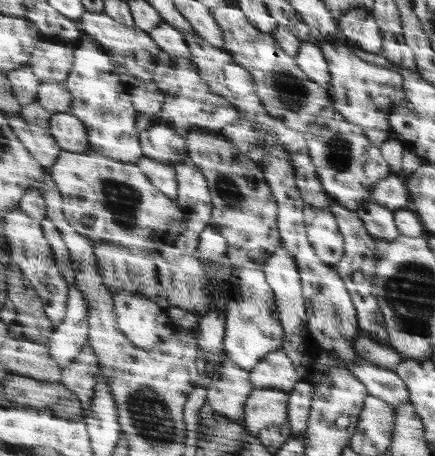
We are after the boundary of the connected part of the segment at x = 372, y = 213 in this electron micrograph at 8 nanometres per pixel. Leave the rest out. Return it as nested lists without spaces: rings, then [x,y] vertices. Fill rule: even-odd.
[[[367,199],[363,203],[363,208],[357,209],[356,212],[362,218],[367,233],[371,232],[370,235],[375,236],[376,240],[395,240],[399,236],[393,211],[385,206],[379,206]]]

